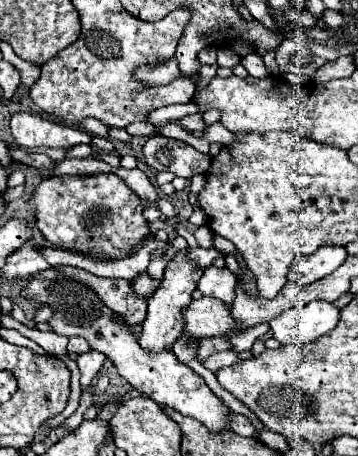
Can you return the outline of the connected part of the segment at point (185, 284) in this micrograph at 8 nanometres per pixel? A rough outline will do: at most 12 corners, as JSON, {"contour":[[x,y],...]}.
{"contour":[[175,252],[149,298],[143,350],[173,348],[205,270]]}

